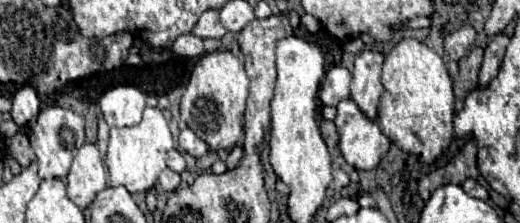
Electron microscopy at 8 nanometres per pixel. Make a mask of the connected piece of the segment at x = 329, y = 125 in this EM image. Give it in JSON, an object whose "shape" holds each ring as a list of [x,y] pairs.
{"shape":[[[323,121],[319,129],[321,129],[323,141],[327,143],[327,147],[335,149],[337,147],[337,129],[335,129],[335,123],[333,121]]]}

